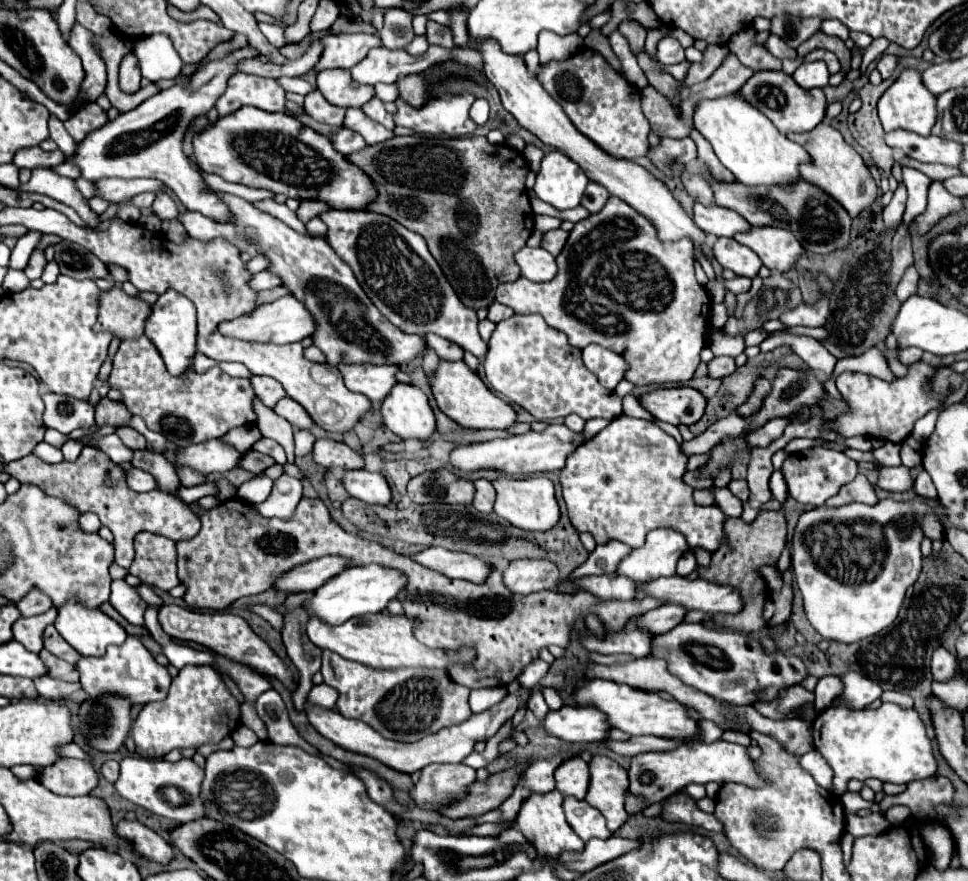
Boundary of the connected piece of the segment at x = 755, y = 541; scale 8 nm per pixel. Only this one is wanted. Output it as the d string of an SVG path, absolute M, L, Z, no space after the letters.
M761 511L759 517L747 525L741 519L727 519L725 523L725 533L729 539L729 545L721 545L713 555L711 555L711 567L699 567L697 571L701 573L703 579L707 581L717 581L721 585L735 585L741 591L743 597L743 611L737 615L713 615L713 621L735 629L743 633L753 633L765 627L763 621L763 605L765 605L765 581L759 575L761 565L775 565L785 543L787 543L787 521L781 511Z

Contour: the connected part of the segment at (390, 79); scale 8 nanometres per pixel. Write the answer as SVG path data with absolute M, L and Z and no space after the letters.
M433 45L427 49L427 53L423 53L421 57L411 57L409 53L405 53L403 49L387 49L387 47L375 47L367 53L367 57L357 63L353 69L351 69L351 75L353 75L353 81L355 83L363 83L363 85L375 85L375 83L395 83L397 79L405 77L405 75L411 75L411 73L421 73L425 69L429 69L431 65L435 63L441 63L441 61L447 61L447 59L455 59L463 65L471 65L471 67L483 67L483 61L481 61L481 53L475 51L475 49L461 49L461 47L453 47L453 49L443 49L439 45Z

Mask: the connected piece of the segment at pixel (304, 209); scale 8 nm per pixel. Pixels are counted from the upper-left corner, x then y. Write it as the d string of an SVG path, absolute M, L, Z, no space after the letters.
M303 201L301 207L297 209L297 217L299 217L303 223L307 223L307 221L313 219L315 215L319 215L321 211L325 213L325 211L329 211L329 209L333 209L333 207L331 207L331 205L325 205L323 201Z

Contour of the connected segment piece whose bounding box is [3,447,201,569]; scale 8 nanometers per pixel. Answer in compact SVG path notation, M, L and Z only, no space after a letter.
M85 447L77 461L61 461L61 463L45 463L35 455L27 455L19 461L13 461L3 467L5 473L15 477L19 483L37 485L41 491L61 497L73 505L81 513L91 511L99 515L101 523L111 529L115 535L113 547L115 547L115 563L129 569L133 561L133 539L141 531L149 531L173 541L191 539L199 533L201 521L199 517L177 497L163 493L163 491L149 491L149 493L135 493L125 483L125 471L115 465L103 451Z

